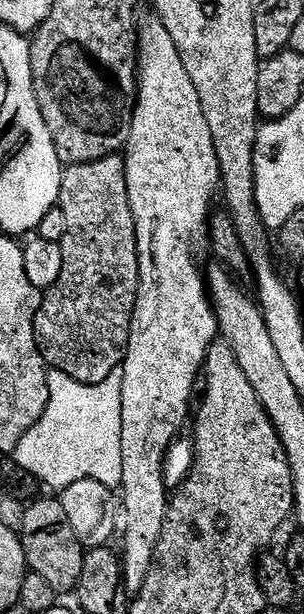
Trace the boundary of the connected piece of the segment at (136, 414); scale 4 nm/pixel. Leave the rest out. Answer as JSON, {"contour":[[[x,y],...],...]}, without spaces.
{"contour":[[[151,16],[141,23],[138,31],[138,99],[134,105],[132,116],[132,128],[124,147],[126,160],[126,179],[128,180],[128,204],[132,204],[132,216],[136,228],[136,244],[138,245],[138,263],[140,264],[140,284],[138,285],[138,299],[134,305],[134,315],[130,325],[130,343],[126,349],[126,359],[120,367],[122,371],[122,459],[124,460],[124,476],[120,487],[121,493],[126,495],[120,498],[120,506],[124,511],[124,529],[122,534],[122,550],[120,549],[120,561],[122,563],[122,585],[125,593],[137,596],[140,588],[144,588],[144,580],[148,580],[148,572],[154,563],[156,544],[160,540],[160,532],[166,523],[166,507],[168,505],[168,493],[166,494],[166,453],[174,442],[174,437],[182,430],[186,417],[191,417],[190,397],[194,394],[194,381],[199,381],[206,365],[206,353],[208,348],[219,337],[218,321],[214,315],[214,305],[210,302],[210,295],[204,277],[203,267],[198,267],[194,259],[194,249],[198,241],[205,239],[208,234],[208,219],[212,213],[210,201],[220,190],[220,175],[218,173],[218,161],[216,160],[216,144],[212,144],[212,132],[208,128],[208,120],[204,120],[204,108],[200,108],[200,96],[196,92],[196,84],[188,77],[188,68],[184,68],[184,60],[180,60],[180,52],[168,32],[164,28],[161,18]]]}

